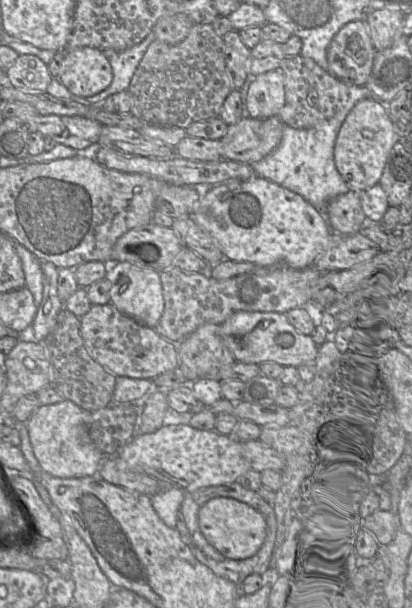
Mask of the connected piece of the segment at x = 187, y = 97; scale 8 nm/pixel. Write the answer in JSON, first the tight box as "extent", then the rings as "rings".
{"extent":[127,24,233,129],"rings":[[[194,24],[187,37],[179,44],[169,45],[157,39],[154,39],[146,49],[146,52],[143,58],[141,59],[127,90],[132,96],[132,107],[130,110],[130,114],[136,116],[137,118],[140,118],[141,120],[143,120],[145,123],[148,124],[180,127],[186,129],[192,123],[206,120],[209,118],[218,117],[223,102],[225,101],[229,93],[233,90],[230,81],[230,76],[226,68],[225,57],[224,57],[224,42],[222,37],[218,36],[215,33],[211,24]]]}

